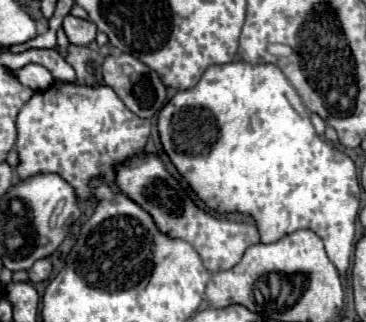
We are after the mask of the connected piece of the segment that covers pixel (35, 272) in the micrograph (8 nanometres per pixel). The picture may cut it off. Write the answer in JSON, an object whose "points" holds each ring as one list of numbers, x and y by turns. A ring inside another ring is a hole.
{"points":[[44,258,44,260,36,260,36,264,28,270,28,276,30,276,30,282,42,282,50,276,52,272,52,262,50,258]]}

